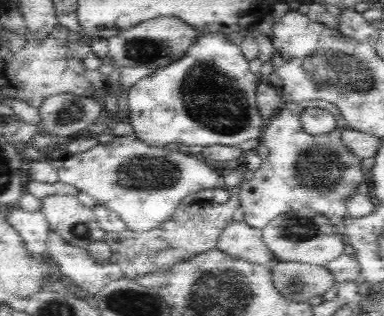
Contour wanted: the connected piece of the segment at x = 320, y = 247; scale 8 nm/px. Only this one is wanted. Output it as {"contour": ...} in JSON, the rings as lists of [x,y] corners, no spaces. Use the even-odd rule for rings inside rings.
{"contour":[[[306,210],[304,216],[302,214],[294,216],[294,212],[288,212],[272,218],[262,228],[262,238],[268,250],[272,252],[274,262],[306,262],[314,266],[324,266],[326,262],[344,254],[344,248],[338,236],[334,234],[334,230],[330,228],[330,224],[322,216],[314,214],[312,210]]]}

